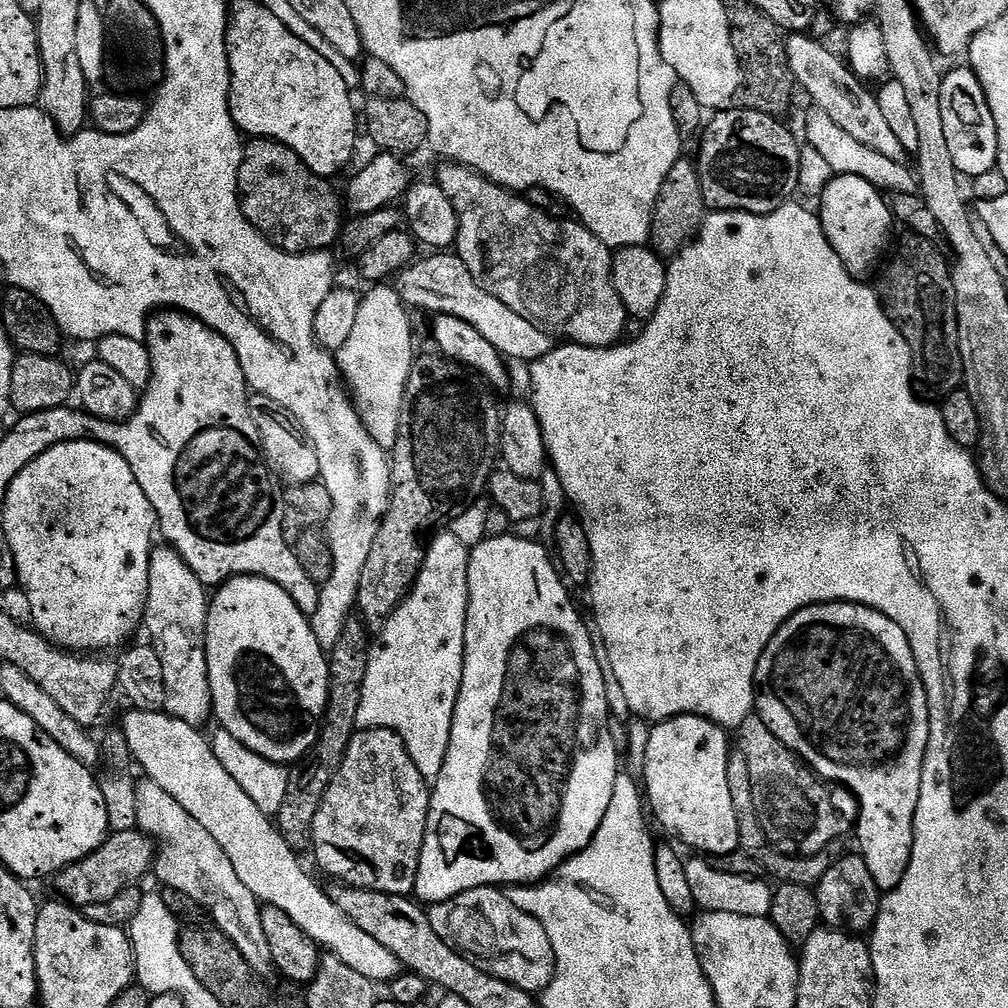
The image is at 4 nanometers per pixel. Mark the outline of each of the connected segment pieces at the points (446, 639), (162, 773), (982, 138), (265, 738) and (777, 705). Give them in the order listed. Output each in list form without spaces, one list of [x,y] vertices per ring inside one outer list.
[[[444,530],[436,535],[431,537],[430,543],[427,545],[424,553],[424,562],[420,566],[420,572],[416,575],[416,579],[408,595],[405,596],[400,607],[393,612],[392,617],[384,621],[378,632],[380,637],[377,640],[375,637],[374,643],[371,645],[368,654],[368,665],[366,666],[366,678],[362,682],[362,690],[360,691],[362,702],[358,706],[358,718],[356,719],[357,729],[393,728],[404,740],[404,745],[414,762],[414,766],[418,766],[418,770],[424,776],[425,780],[429,782],[435,782],[439,778],[440,767],[444,765],[446,750],[450,746],[450,730],[452,729],[452,719],[454,718],[454,710],[456,709],[456,699],[460,693],[460,683],[462,682],[462,674],[464,673],[466,614],[468,613],[468,558],[470,555],[470,548],[464,545],[462,541],[459,541],[452,531]]]
[[[164,710],[128,711],[132,712],[125,714],[122,731],[131,752],[131,759],[136,764],[140,763],[140,768],[144,771],[143,775],[147,779],[162,786],[162,790],[166,790],[166,794],[170,794],[170,798],[174,798],[174,802],[178,802],[178,806],[182,806],[182,810],[186,810],[186,814],[194,818],[194,822],[199,822],[206,830],[206,834],[211,834],[214,842],[222,846],[222,850],[226,850],[226,858],[230,858],[238,878],[242,878],[246,890],[250,890],[250,894],[254,894],[261,905],[282,910],[282,914],[286,914],[286,918],[290,918],[290,922],[294,922],[294,926],[298,926],[298,930],[302,930],[325,953],[346,962],[350,970],[358,970],[362,978],[373,982],[379,980],[392,982],[401,975],[402,965],[398,958],[390,954],[386,946],[370,938],[370,934],[358,930],[358,926],[354,926],[354,922],[350,922],[350,918],[342,914],[342,910],[338,910],[331,895],[327,891],[323,892],[308,877],[307,870],[300,865],[300,860],[296,857],[297,849],[288,843],[288,839],[276,827],[273,817],[269,813],[258,810],[258,806],[254,806],[254,798],[250,798],[250,794],[246,794],[246,790],[242,790],[242,786],[238,786],[238,782],[234,782],[234,778],[226,774],[226,766],[218,762],[209,737],[203,736],[200,728],[182,722],[176,716],[168,715]]]
[[[963,67],[952,68],[941,75],[938,114],[942,116],[942,138],[946,140],[950,162],[954,162],[961,177],[971,178],[993,171],[994,129],[980,79],[972,73],[971,67]]]
[[[235,576],[225,581],[215,589],[208,605],[204,653],[208,655],[208,685],[212,691],[215,719],[220,719],[219,727],[225,728],[240,743],[241,748],[249,748],[254,754],[270,762],[292,766],[295,760],[303,761],[316,746],[320,724],[324,721],[324,712],[328,709],[328,656],[326,649],[318,642],[318,638],[314,638],[311,619],[302,614],[302,610],[298,608],[290,594],[262,576]]]
[[[829,602],[826,604],[812,604],[795,612],[784,625],[774,634],[772,641],[766,646],[762,658],[756,664],[756,707],[760,720],[776,735],[786,747],[796,753],[813,773],[821,776],[819,779],[833,780],[844,788],[849,788],[856,795],[860,803],[860,821],[856,824],[856,840],[860,843],[859,855],[863,856],[866,866],[870,866],[870,874],[879,886],[881,893],[892,892],[902,882],[908,869],[910,854],[912,853],[912,839],[914,838],[914,818],[918,810],[918,798],[922,790],[922,770],[926,750],[930,742],[930,714],[928,713],[928,699],[920,671],[916,665],[914,654],[910,650],[910,642],[906,638],[906,630],[898,626],[886,614],[868,608],[864,604],[845,604],[843,602]]]

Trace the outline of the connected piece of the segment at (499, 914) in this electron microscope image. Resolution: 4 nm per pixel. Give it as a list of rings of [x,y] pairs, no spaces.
[[[499,887],[471,888],[446,902],[431,905],[427,914],[438,938],[464,953],[491,976],[502,978],[533,994],[548,987],[556,969],[550,938],[546,930],[542,930],[542,922],[518,910],[518,906],[514,906],[514,902],[510,902]]]

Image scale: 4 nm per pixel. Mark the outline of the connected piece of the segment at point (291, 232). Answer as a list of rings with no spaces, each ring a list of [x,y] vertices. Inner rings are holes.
[[[252,138],[245,143],[244,157],[240,173],[236,179],[236,192],[240,196],[242,214],[264,235],[276,248],[283,252],[318,252],[331,249],[332,243],[342,236],[342,200],[336,197],[329,181],[315,174],[305,166],[285,144],[277,140]]]

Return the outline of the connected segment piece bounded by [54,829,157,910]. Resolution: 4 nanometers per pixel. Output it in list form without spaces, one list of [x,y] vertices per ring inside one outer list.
[[[137,829],[113,832],[98,850],[55,873],[56,888],[61,892],[57,893],[81,910],[98,902],[110,902],[114,894],[122,894],[122,890],[139,885],[139,880],[153,871],[156,850],[157,845],[145,832]]]

